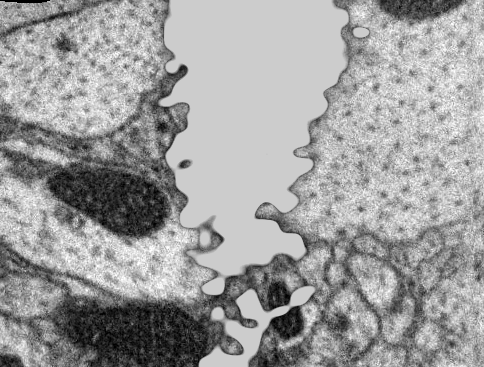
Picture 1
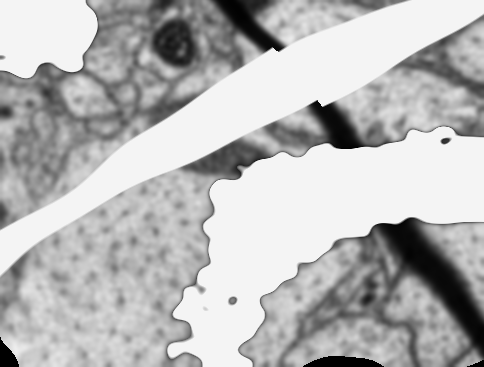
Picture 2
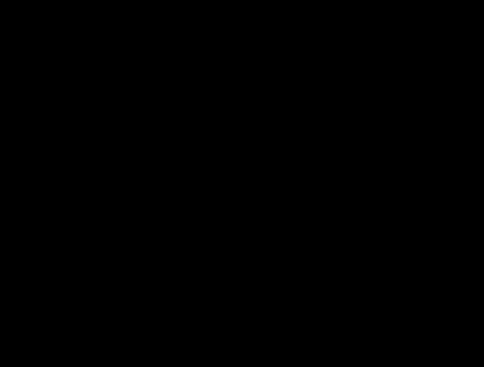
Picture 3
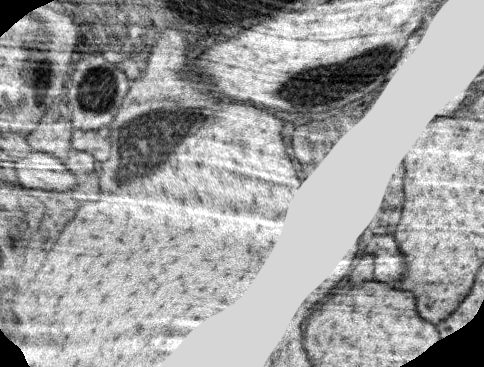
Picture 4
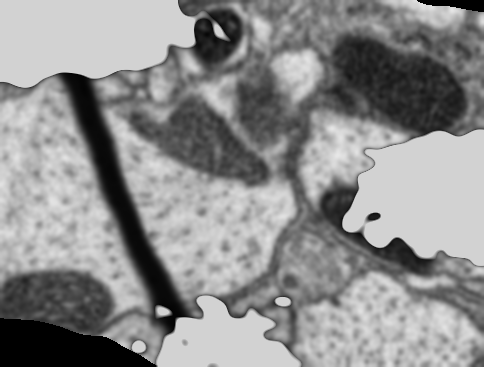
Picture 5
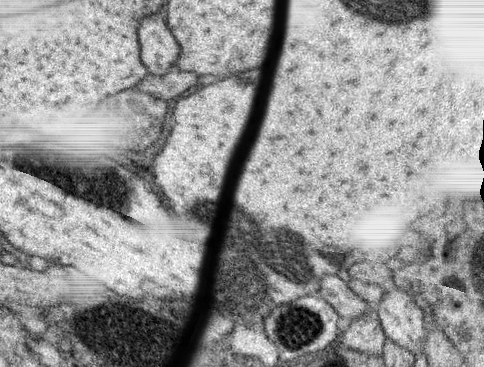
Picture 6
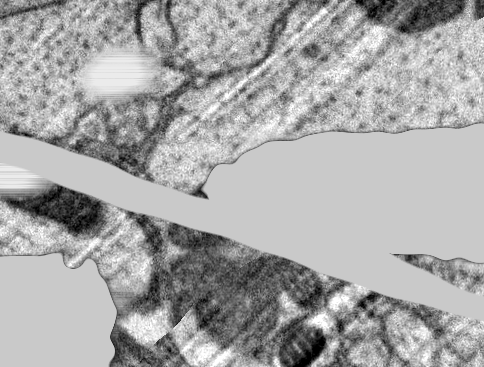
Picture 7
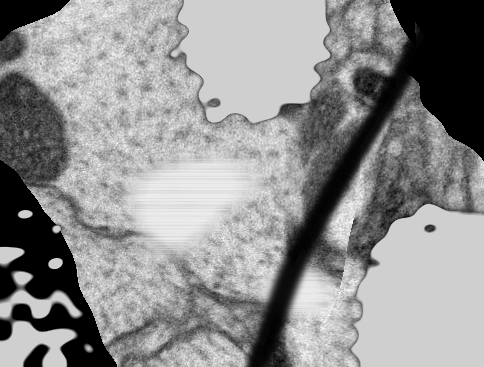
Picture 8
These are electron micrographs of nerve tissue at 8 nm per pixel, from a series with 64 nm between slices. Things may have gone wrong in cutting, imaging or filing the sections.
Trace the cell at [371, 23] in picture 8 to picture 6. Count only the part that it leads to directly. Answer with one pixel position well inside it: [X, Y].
[365, 335]

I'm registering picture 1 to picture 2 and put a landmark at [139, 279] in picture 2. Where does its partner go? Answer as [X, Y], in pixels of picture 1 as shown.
[393, 145]

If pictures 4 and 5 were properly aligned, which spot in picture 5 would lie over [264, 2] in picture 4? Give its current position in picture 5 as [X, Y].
[397, 105]

